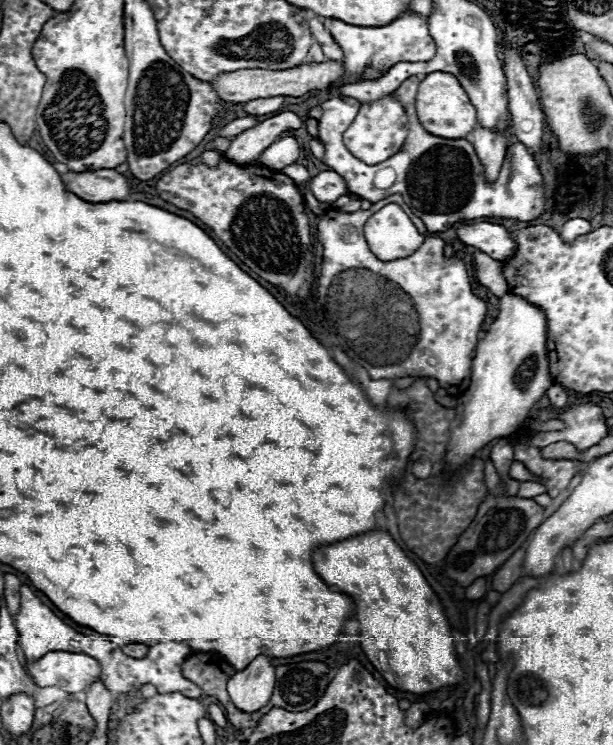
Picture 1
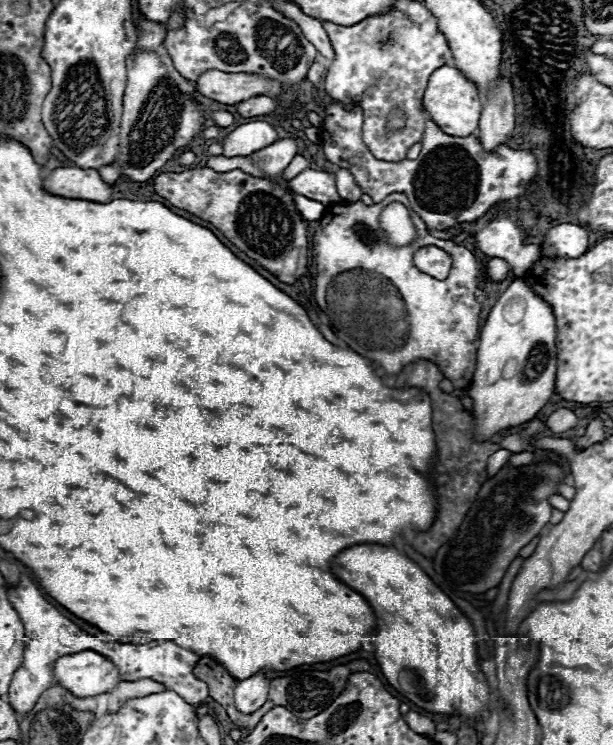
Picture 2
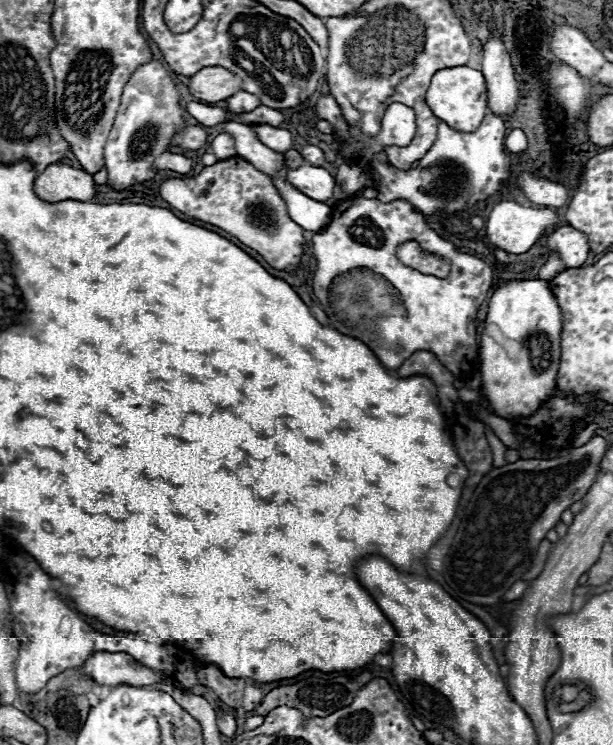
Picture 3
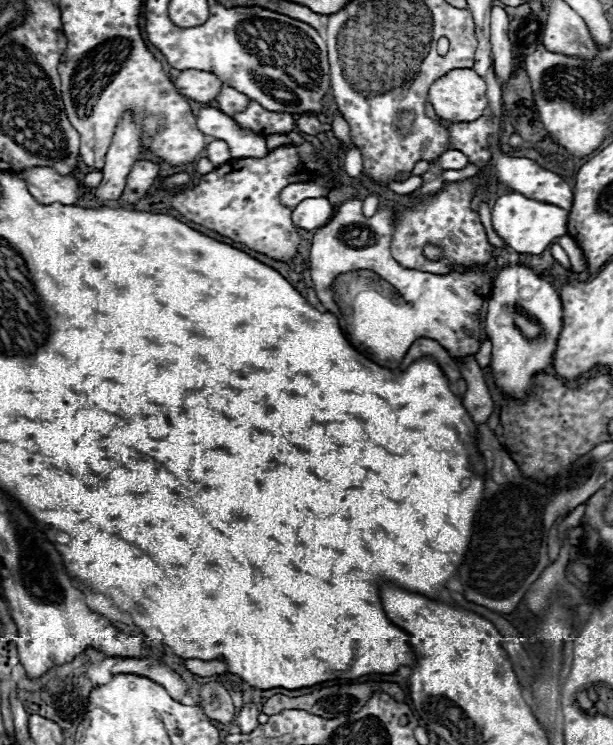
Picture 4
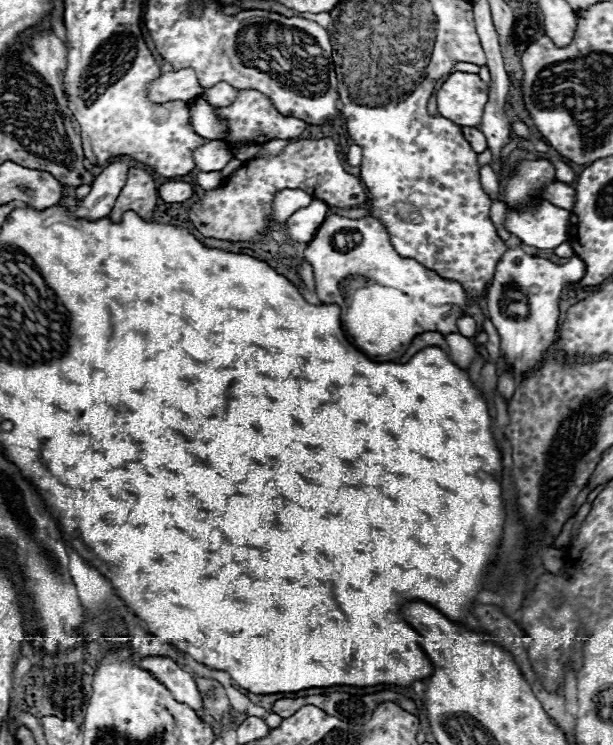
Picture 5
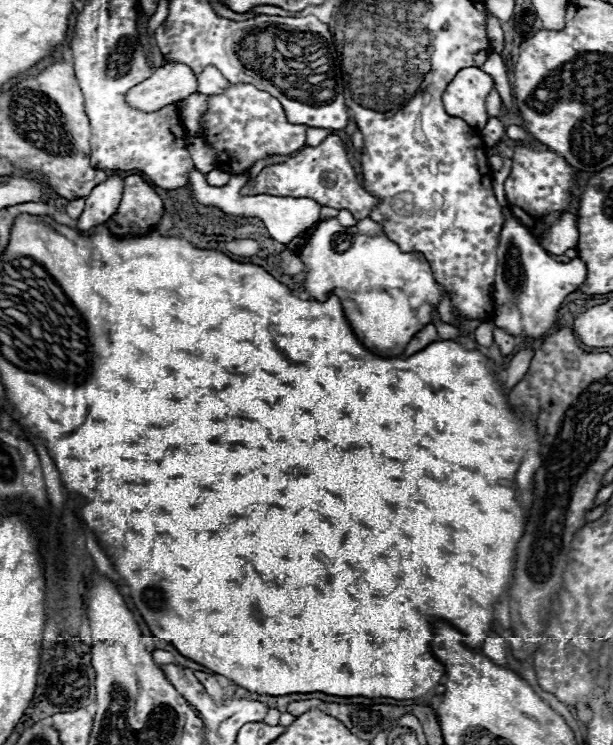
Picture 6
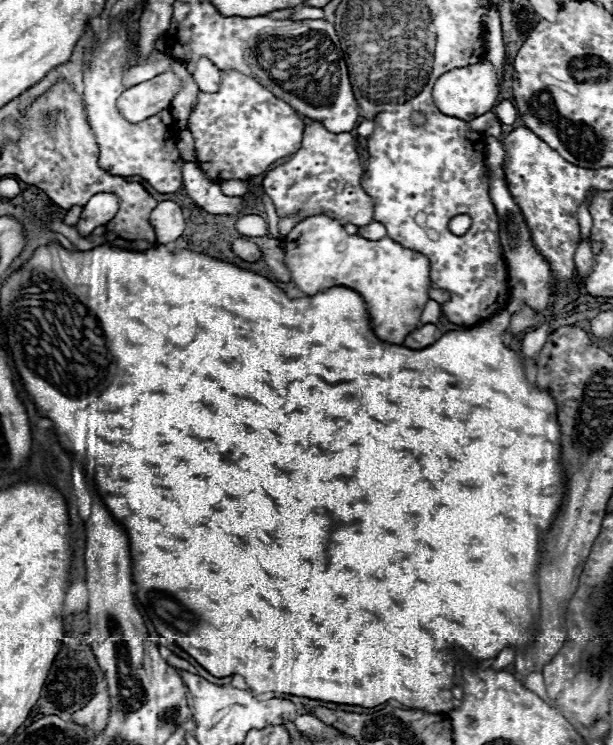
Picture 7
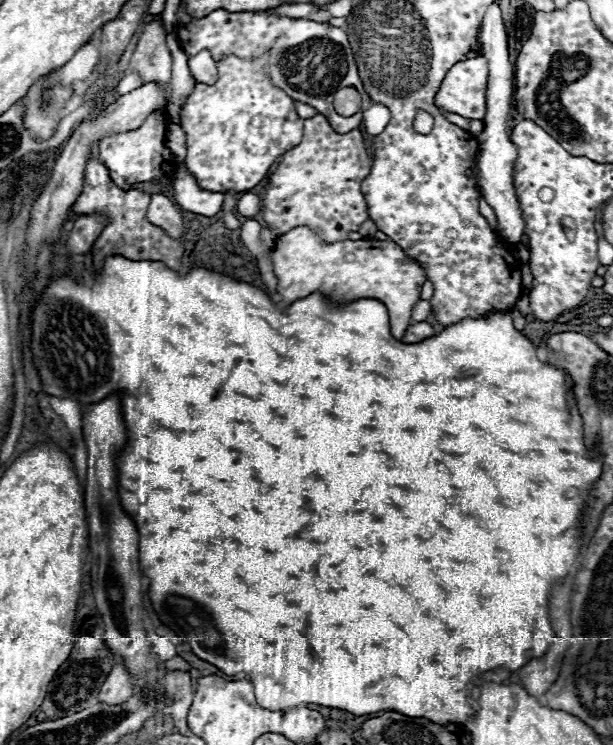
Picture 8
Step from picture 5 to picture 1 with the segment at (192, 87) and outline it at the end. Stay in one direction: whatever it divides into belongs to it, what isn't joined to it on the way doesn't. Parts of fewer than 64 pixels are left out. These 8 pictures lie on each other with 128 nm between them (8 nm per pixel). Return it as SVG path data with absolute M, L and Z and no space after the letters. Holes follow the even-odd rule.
M336 60L328 62L312 62L302 64L288 70L264 70L264 68L252 68L252 70L236 70L228 74L220 74L212 86L226 102L248 102L254 98L270 98L270 96L304 96L310 90L326 90L332 84L340 82L344 78L342 64Z

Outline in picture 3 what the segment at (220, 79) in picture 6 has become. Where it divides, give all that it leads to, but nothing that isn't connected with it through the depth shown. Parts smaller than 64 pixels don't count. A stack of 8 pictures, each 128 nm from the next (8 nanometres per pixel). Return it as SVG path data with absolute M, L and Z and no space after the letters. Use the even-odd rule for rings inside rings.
M244 90L236 92L236 94L230 96L226 102L228 102L228 110L230 110L230 112L236 112L236 114L252 112L252 108L258 108L258 106L262 104L256 96L252 96L252 94L244 92Z

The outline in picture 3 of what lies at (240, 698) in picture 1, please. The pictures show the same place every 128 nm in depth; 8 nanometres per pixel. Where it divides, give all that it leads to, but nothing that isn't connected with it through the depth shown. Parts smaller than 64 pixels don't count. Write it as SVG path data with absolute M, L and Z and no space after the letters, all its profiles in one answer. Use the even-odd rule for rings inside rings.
M248 682L246 688L244 688L244 706L242 706L242 710L252 712L260 704L262 698L264 698L264 692L260 690L260 686L256 686L254 682Z

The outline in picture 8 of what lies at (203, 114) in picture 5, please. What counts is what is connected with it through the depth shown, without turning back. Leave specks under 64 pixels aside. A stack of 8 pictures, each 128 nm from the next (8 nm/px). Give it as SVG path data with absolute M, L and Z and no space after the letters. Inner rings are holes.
M168 34L166 44L168 44L170 54L172 54L172 80L170 80L172 96L170 96L170 102L166 106L166 112L168 112L170 120L174 124L178 124L180 122L180 108L184 106L184 100L192 94L192 88L194 88L196 80L190 74L188 54L180 48L178 38L174 34Z

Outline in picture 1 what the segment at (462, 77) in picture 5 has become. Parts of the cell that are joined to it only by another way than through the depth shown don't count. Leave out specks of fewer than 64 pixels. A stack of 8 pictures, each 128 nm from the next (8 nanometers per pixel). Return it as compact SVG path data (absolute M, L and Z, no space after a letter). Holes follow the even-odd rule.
M432 72L420 82L416 94L416 114L424 130L440 138L450 138L450 140L464 138L476 126L476 108L462 90L460 82L446 72Z

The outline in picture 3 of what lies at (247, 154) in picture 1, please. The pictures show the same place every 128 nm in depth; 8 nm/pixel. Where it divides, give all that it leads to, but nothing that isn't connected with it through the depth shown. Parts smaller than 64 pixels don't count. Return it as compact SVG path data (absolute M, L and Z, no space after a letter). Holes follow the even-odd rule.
M256 124L256 126L252 126L252 130L256 132L256 138L260 142L268 144L276 152L286 152L286 150L292 148L292 136L290 136L288 130L274 128L274 126L268 126L268 124ZM218 134L212 142L212 150L216 154L218 160L228 160L232 156L236 156L236 146L234 146L234 138L230 134Z

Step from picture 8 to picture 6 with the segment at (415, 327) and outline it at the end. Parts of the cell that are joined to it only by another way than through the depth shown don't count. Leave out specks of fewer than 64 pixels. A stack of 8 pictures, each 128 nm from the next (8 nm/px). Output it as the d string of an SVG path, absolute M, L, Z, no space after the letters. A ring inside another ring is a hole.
M428 324L428 326L424 326L424 328L412 338L412 342L406 346L404 356L412 356L412 354L420 352L422 348L426 348L428 344L432 344L432 342L436 342L436 340L438 340L436 328L434 328L434 324Z

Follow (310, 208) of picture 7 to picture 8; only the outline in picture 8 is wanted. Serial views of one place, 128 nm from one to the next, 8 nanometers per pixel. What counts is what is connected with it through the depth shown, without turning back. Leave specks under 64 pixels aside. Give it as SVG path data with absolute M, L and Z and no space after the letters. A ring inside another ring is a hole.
M316 114L314 118L304 120L302 142L282 156L282 162L270 176L266 184L266 194L262 198L262 218L266 220L268 226L276 226L280 234L296 226L308 226L318 230L326 242L346 240L348 232L356 232L360 224L368 220L366 200L364 194L360 192L360 184L368 176L368 172L370 172L370 158L366 154L360 130L338 134L330 128L326 116Z

